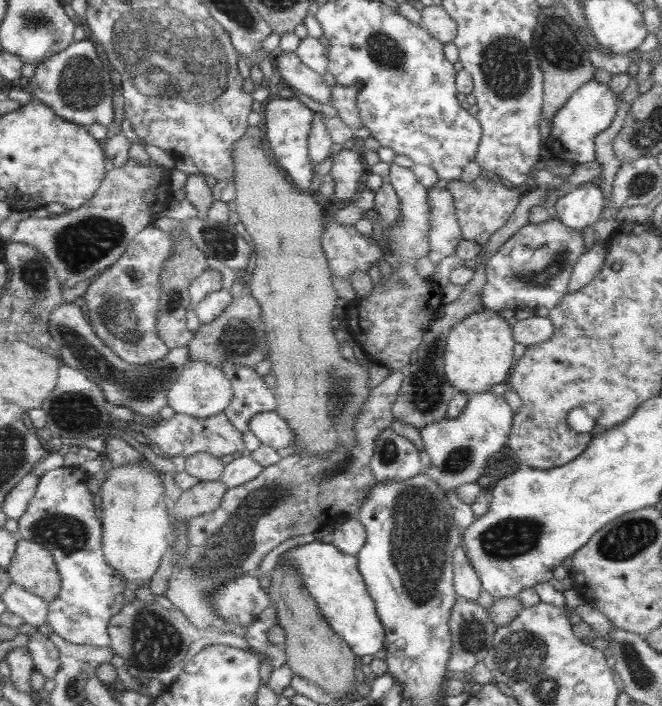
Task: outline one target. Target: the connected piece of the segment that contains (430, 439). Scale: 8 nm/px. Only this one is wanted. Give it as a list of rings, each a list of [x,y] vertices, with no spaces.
[[[489,392],[470,394],[467,409],[461,417],[443,419],[420,430],[431,460],[431,466],[427,466],[424,473],[434,478],[445,492],[457,490],[467,483],[478,483],[483,491],[492,493],[496,482],[517,468],[506,444],[512,417],[502,397]]]

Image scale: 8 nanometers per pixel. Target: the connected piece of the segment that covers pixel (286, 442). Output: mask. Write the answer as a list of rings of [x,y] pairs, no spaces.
[[[276,411],[257,414],[250,422],[250,431],[260,440],[260,444],[275,449],[297,446],[293,428]]]

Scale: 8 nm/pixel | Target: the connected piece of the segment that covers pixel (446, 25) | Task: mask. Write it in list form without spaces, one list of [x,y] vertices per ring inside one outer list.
[[[442,5],[424,6],[421,11],[424,28],[434,38],[439,39],[444,44],[454,42],[458,34],[458,25]]]

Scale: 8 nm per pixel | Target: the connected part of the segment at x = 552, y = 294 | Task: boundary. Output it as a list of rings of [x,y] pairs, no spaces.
[[[559,218],[541,224],[527,223],[513,233],[486,264],[488,281],[481,291],[482,304],[494,310],[553,308],[565,295],[576,258],[583,253],[581,230],[567,228]]]

